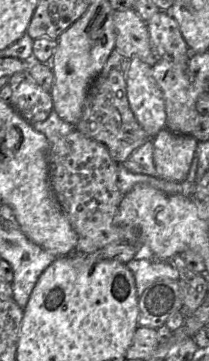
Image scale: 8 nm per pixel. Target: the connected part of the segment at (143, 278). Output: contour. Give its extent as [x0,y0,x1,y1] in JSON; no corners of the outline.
[126,259,179,297]

